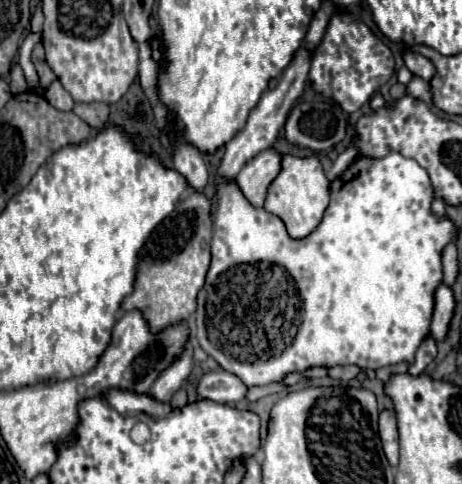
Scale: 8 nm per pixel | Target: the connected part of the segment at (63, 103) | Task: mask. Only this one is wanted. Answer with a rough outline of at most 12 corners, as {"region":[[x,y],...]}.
{"region":[[61,81],[47,87],[45,99],[55,109],[71,111],[75,105]]}

